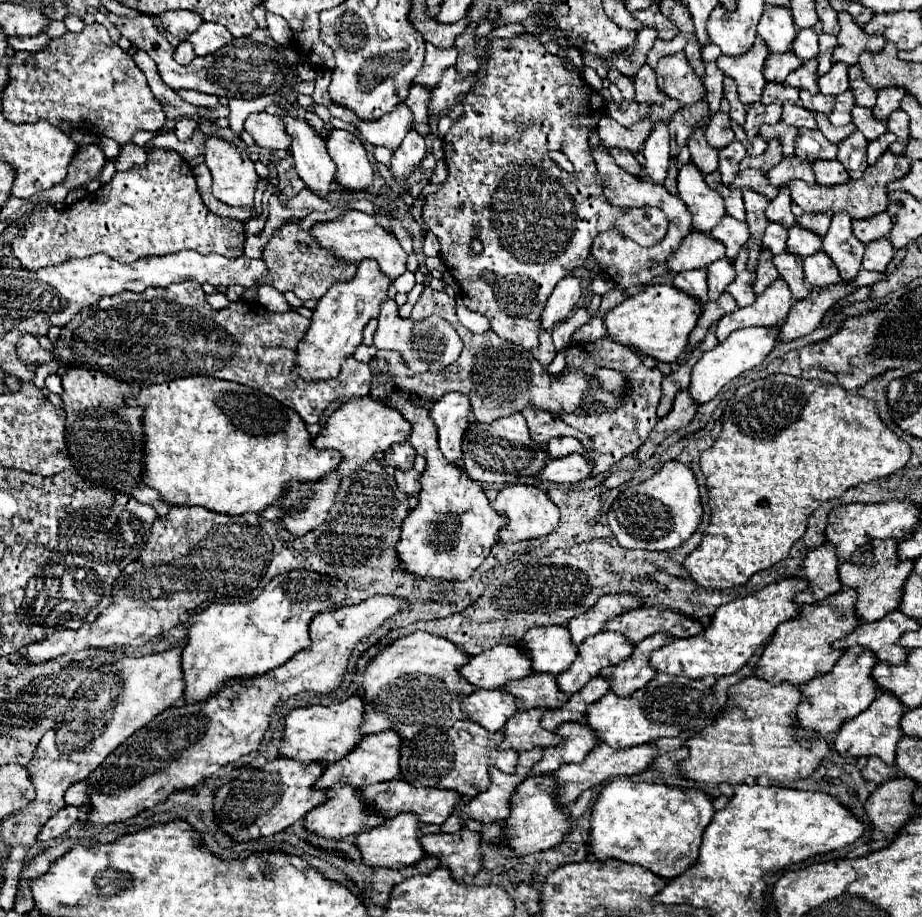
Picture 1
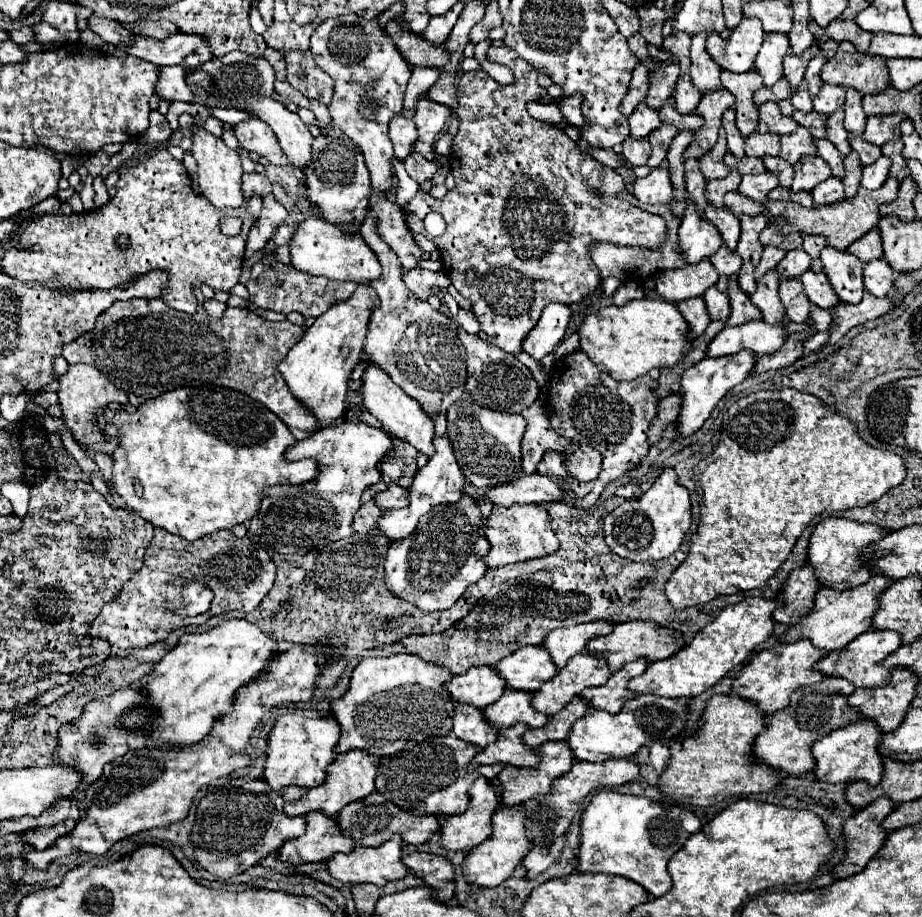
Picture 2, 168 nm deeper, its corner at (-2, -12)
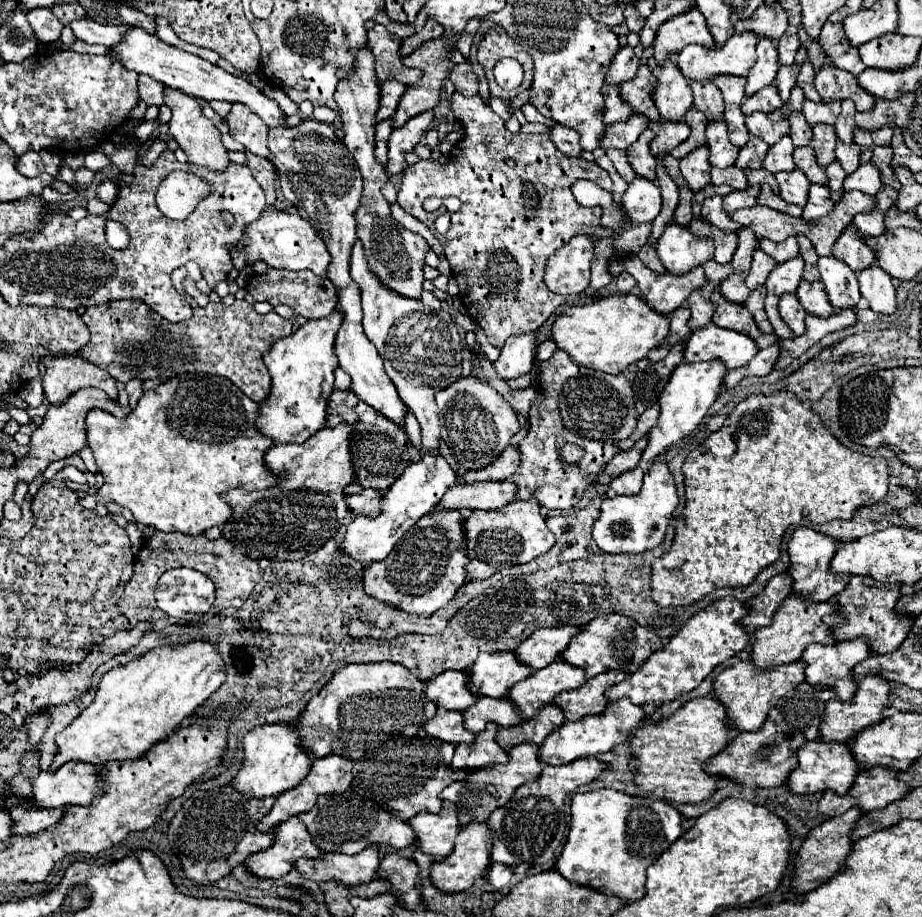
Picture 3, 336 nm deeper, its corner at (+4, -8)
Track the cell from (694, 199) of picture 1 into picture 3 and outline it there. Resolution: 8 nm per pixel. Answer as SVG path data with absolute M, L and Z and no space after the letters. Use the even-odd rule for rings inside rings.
M672 223L656 243L660 261L670 275L684 275L712 259L712 243L690 233L688 227Z

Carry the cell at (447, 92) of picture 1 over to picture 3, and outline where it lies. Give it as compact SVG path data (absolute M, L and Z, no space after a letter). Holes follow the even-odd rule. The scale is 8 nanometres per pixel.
M426 111L408 119L404 127L392 131L388 141L388 163L386 163L388 175L398 175L404 171L406 167L404 155L416 147L416 143L424 137L432 121L434 121L434 113Z

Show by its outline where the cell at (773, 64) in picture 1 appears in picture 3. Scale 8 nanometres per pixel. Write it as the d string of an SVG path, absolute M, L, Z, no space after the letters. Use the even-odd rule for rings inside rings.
M768 85L768 87L764 87L760 93L756 93L756 95L752 95L752 97L746 97L746 101L742 103L742 113L744 113L744 115L756 113L756 111L772 113L772 111L778 109L778 107L782 107L780 95L776 95L776 87L774 87L774 85Z

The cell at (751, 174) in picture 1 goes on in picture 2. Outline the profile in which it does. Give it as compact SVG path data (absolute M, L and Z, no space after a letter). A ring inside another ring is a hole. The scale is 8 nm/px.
M738 191L726 193L726 195L724 195L724 205L726 205L726 207L728 207L736 217L740 217L742 213L746 213L746 215L766 213L766 207L764 207L762 203L750 199L750 197L746 197L746 195L738 193Z

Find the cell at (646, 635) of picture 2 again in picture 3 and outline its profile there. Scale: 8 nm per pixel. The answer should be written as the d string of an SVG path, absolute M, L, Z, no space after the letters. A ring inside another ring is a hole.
M610 613L610 615L598 615L590 623L586 623L578 635L572 637L572 643L566 647L566 651L560 653L562 661L568 661L574 667L584 669L586 677L594 677L598 673L606 671L624 671L634 673L654 651L662 647L662 639L648 629L640 627L636 621Z

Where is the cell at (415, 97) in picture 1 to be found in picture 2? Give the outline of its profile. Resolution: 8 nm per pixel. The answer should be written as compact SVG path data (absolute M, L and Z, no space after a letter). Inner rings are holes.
M394 115L394 119L390 121L390 139L394 145L394 157L406 159L412 153L414 143L418 139L418 129L414 119L404 115Z

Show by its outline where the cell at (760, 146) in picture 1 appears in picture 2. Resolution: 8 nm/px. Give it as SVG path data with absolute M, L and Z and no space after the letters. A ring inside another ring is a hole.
M726 153L724 163L728 165L728 169L738 169L742 175L746 175L746 173L758 175L758 173L766 171L766 167L764 167L762 159L754 159L754 157L742 157L742 159L734 159L734 155L732 155L732 153Z

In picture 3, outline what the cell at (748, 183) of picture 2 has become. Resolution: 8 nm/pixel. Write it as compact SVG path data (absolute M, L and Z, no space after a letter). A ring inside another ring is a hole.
M748 187L744 191L732 191L730 195L726 195L722 199L722 205L724 205L724 211L726 213L734 213L738 209L746 209L746 207L754 207L756 205L756 199L758 199L758 193L760 193L760 187Z

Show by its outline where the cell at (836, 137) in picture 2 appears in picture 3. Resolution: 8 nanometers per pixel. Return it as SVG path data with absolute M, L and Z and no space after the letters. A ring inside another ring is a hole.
M816 125L812 127L812 147L816 153L816 161L820 167L828 167L834 161L834 145L836 145L836 133L832 125Z

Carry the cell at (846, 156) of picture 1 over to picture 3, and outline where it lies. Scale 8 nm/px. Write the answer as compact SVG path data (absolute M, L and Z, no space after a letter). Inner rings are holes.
M834 161L826 167L826 175L828 175L828 189L830 189L830 197L834 203L840 201L840 197L844 195L844 189L842 189L842 183L844 183L844 169Z

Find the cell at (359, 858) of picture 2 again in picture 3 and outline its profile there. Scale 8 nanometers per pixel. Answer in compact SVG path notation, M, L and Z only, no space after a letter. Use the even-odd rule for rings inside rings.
M366 847L356 855L320 855L316 859L296 859L294 869L316 883L340 881L344 885L370 883L380 865L378 847Z

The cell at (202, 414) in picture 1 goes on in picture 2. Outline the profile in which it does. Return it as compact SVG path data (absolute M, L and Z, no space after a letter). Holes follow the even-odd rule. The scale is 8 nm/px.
M182 387L182 389L174 389L174 391L166 391L156 399L148 399L144 401L134 412L126 410L113 412L106 409L104 412L106 421L118 425L118 437L120 437L120 447L114 451L114 487L116 491L122 495L122 499L128 503L130 509L134 509L138 515L142 515L144 519L148 519L154 527L162 527L170 533L176 533L188 541L196 541L208 533L220 531L220 529L232 529L234 525L240 525L248 519L252 519L262 503L264 497L264 489L276 483L290 483L290 485L300 485L300 483L308 483L312 481L318 471L320 465L314 459L306 459L306 461L288 461L286 459L286 449L292 447L296 443L294 435L290 433L288 425L278 419L270 409L266 409L262 403L258 403L256 409L256 401L250 399L244 393L232 391L232 389L222 389L222 387Z

